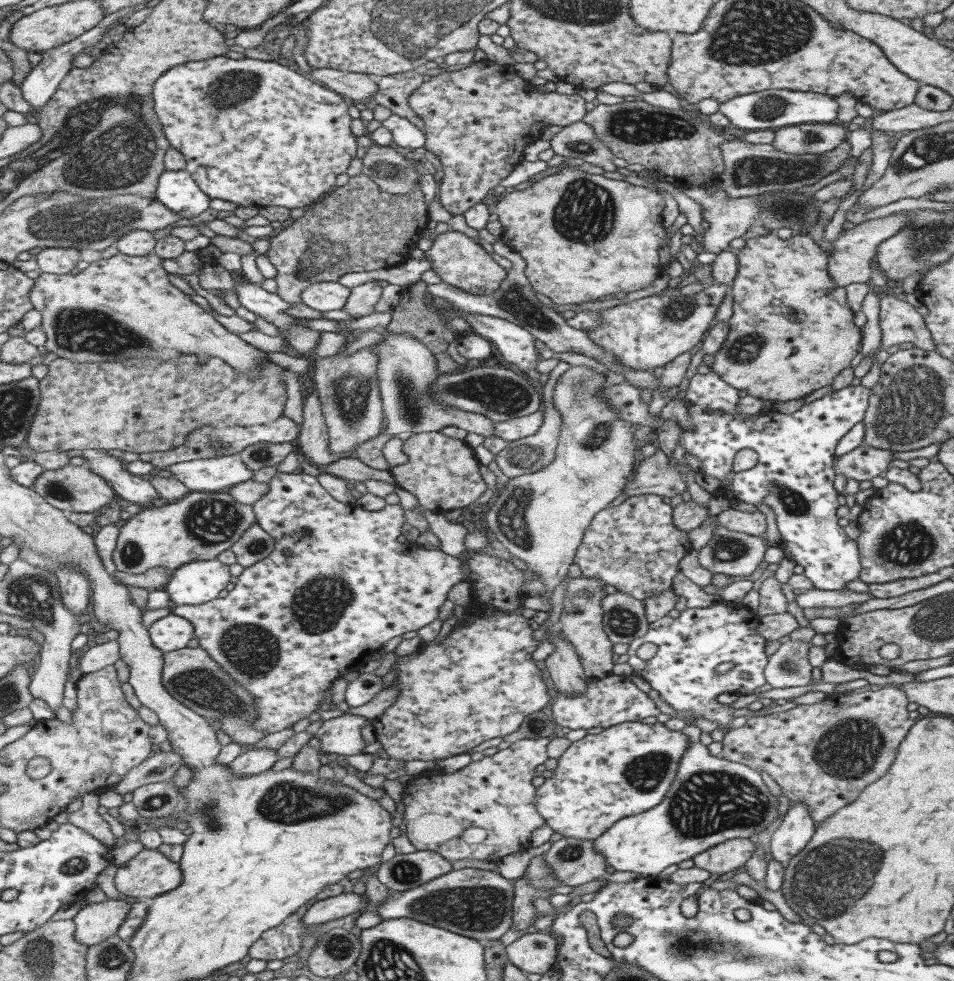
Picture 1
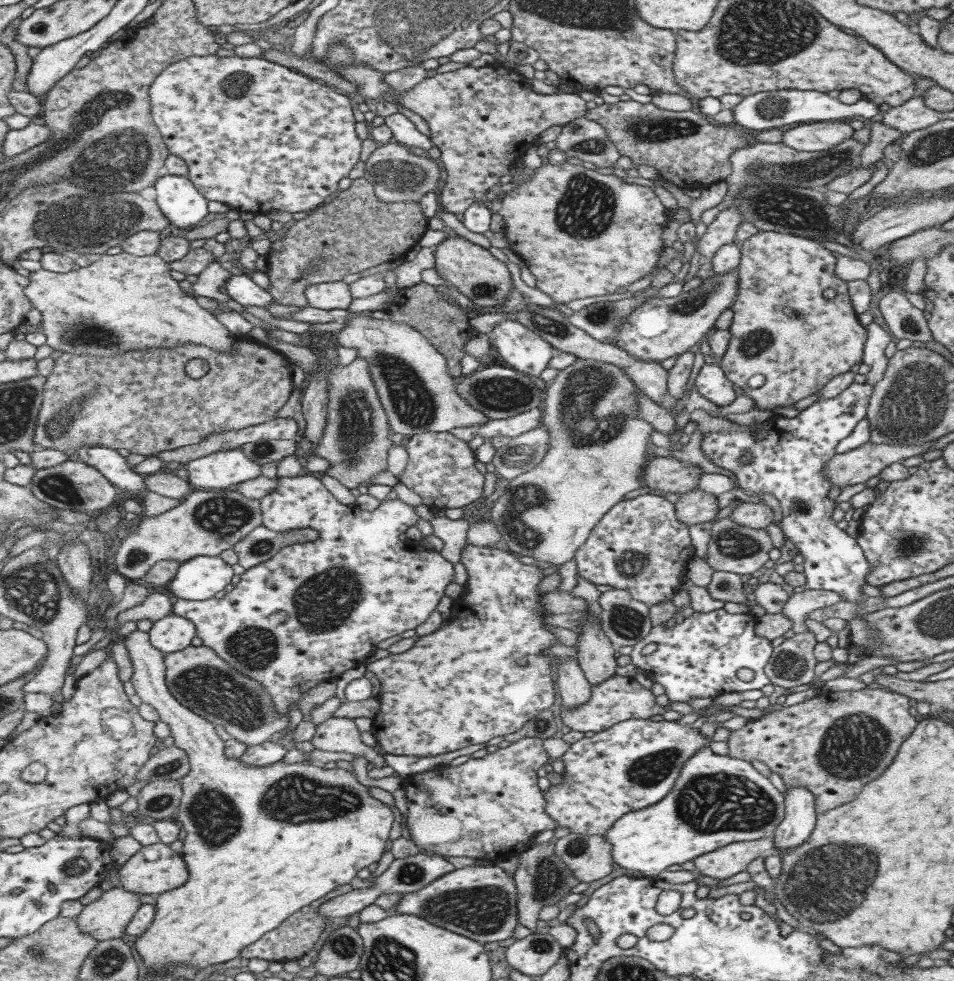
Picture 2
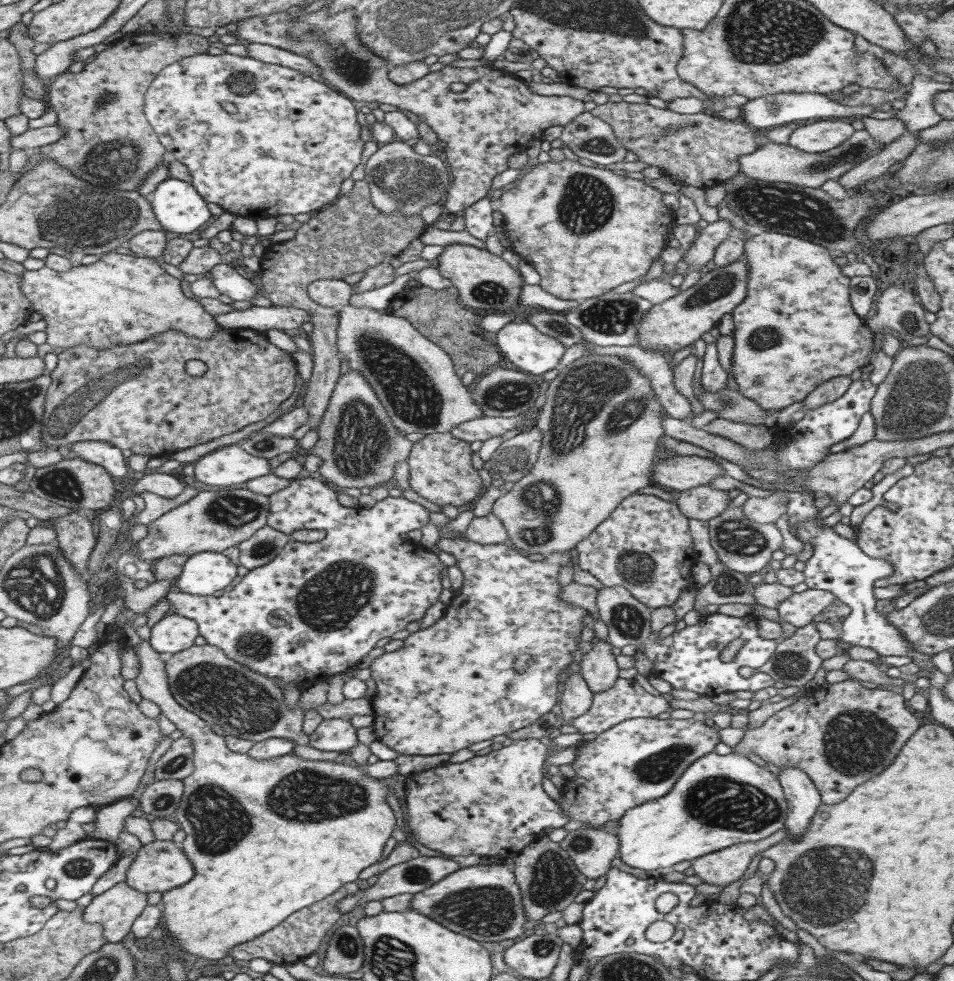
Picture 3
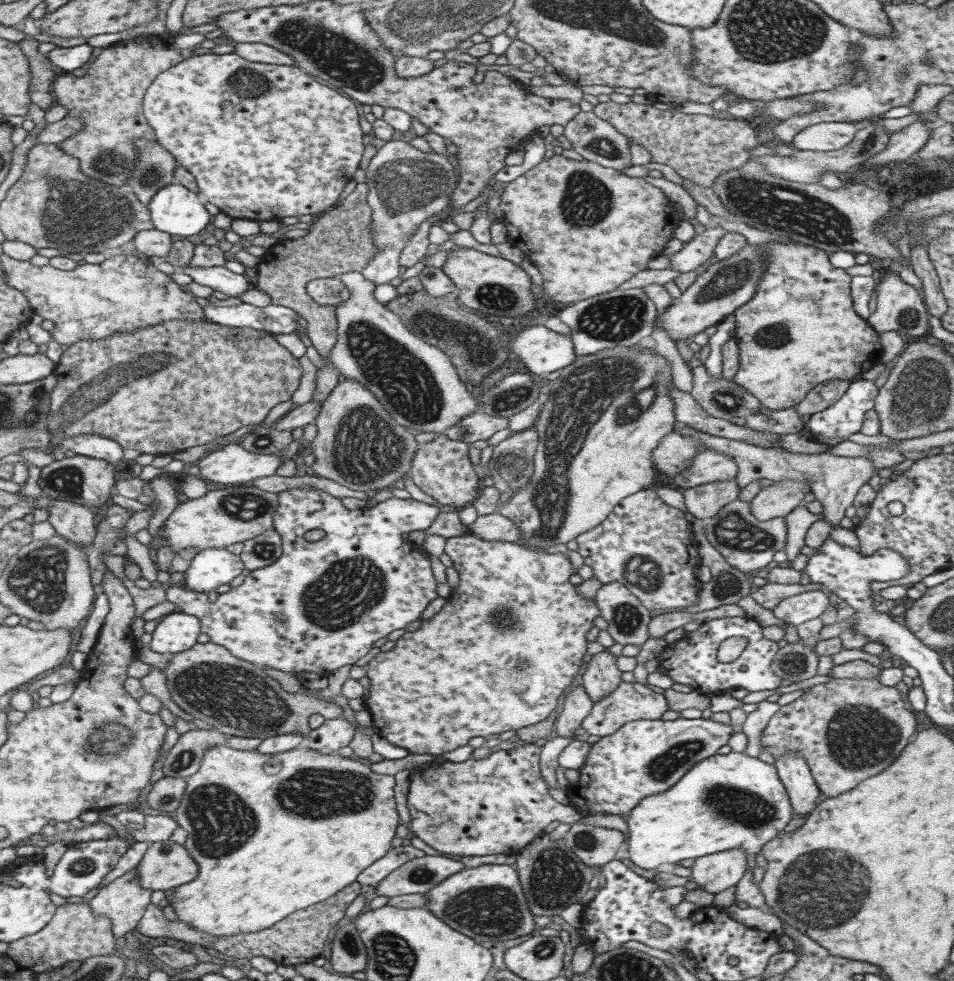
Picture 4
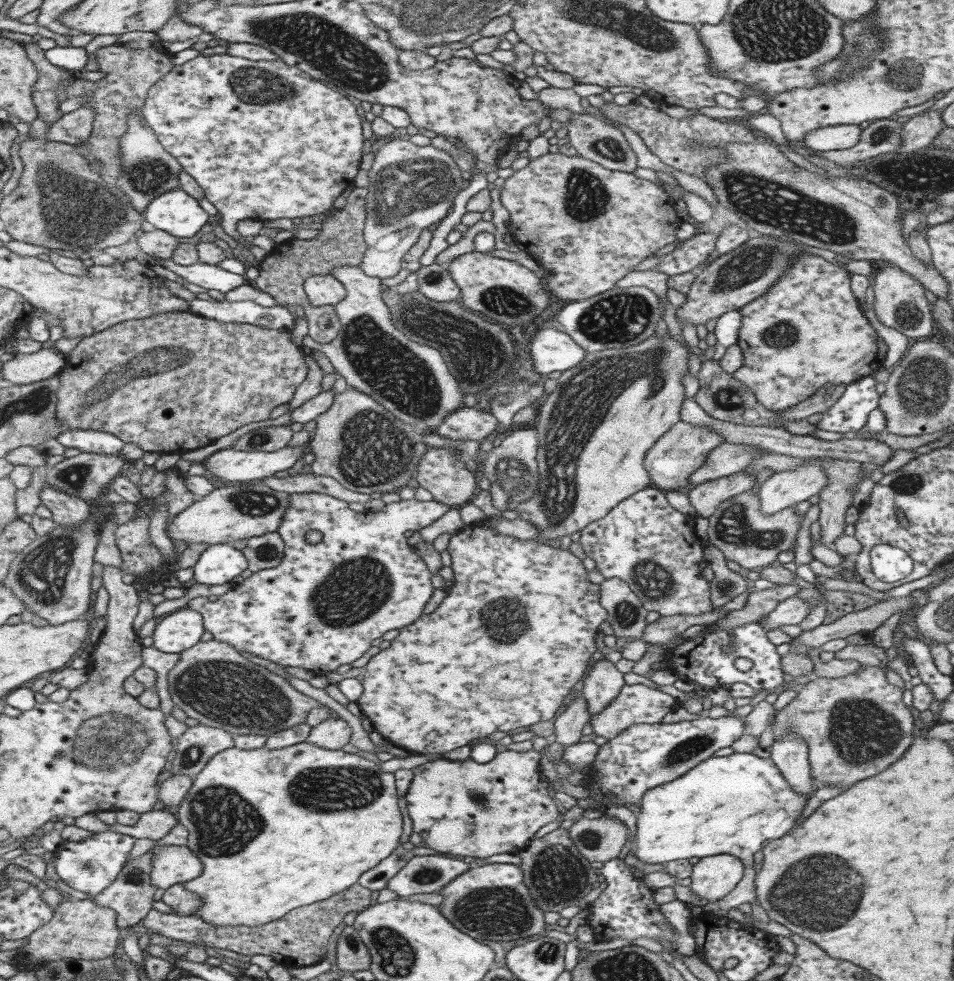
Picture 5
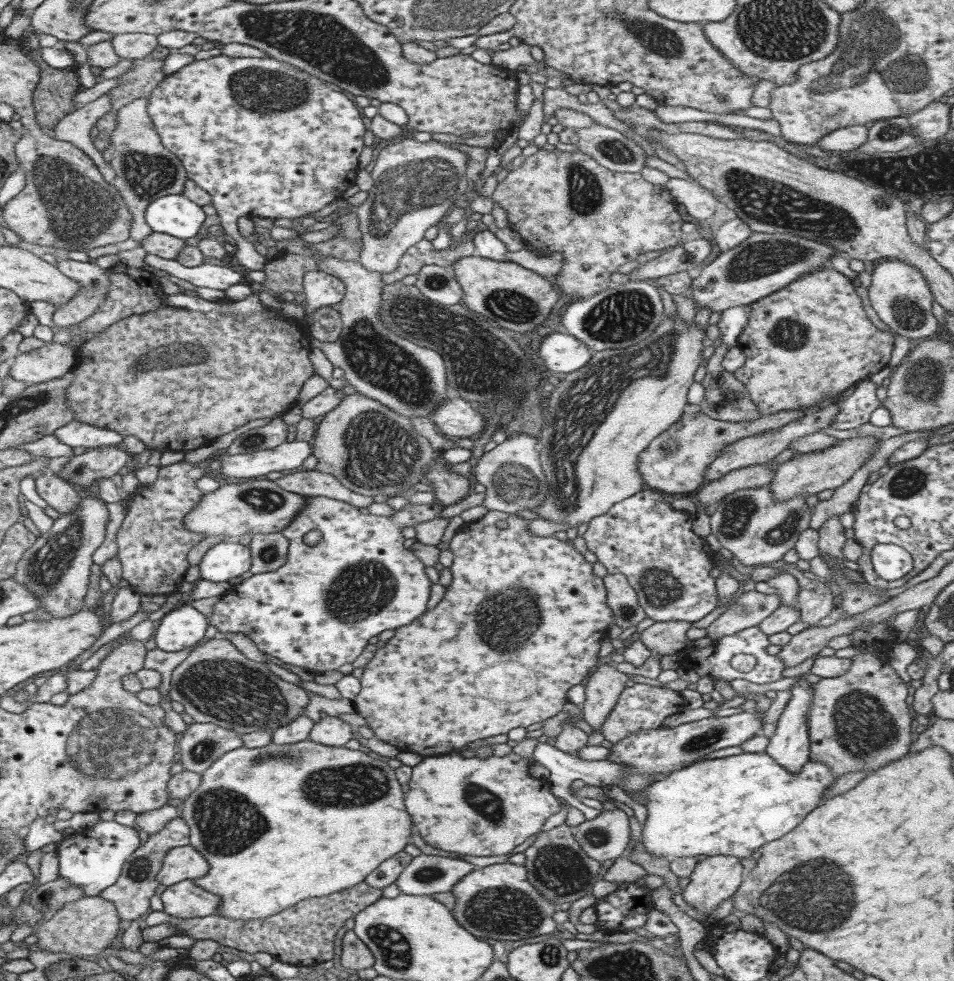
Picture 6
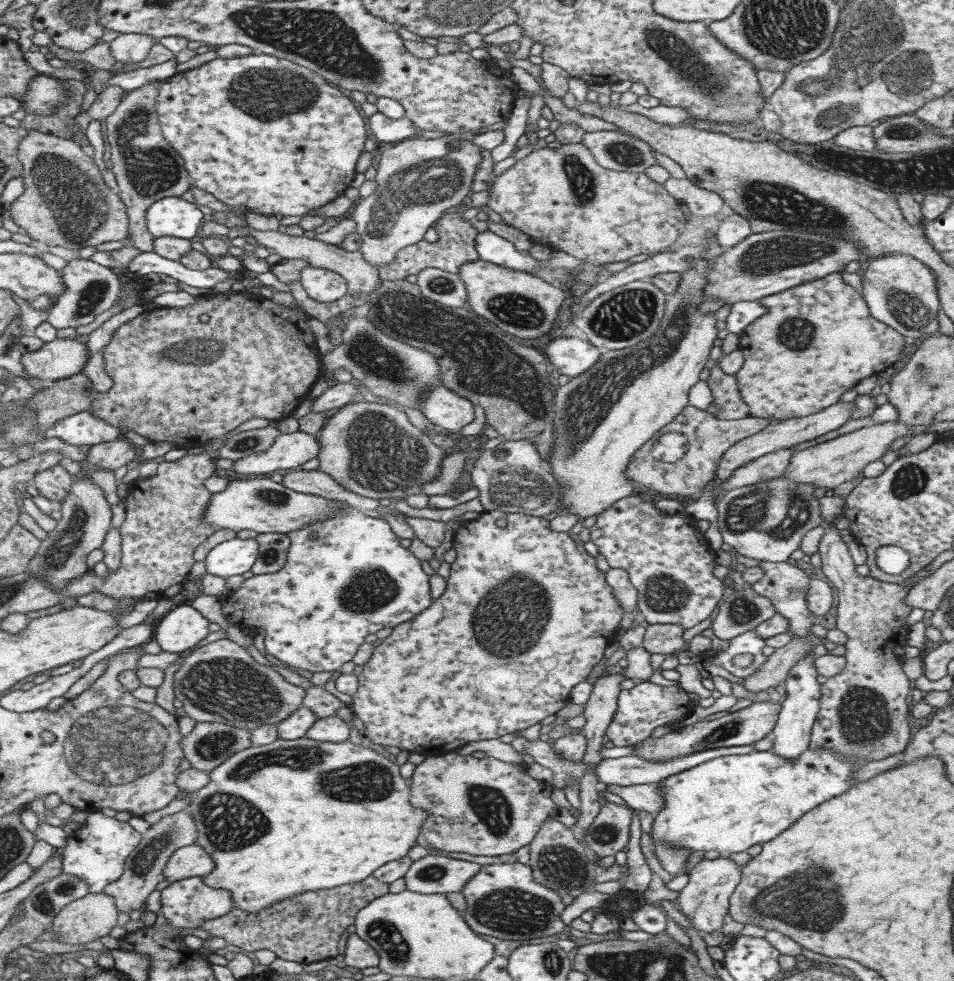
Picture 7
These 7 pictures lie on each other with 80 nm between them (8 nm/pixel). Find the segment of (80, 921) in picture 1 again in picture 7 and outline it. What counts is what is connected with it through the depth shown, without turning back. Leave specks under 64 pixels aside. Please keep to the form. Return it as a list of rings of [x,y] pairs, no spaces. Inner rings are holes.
[[[187,808],[160,818],[141,834],[139,844],[124,860],[122,873],[113,882],[104,886],[102,893],[114,900],[119,912],[127,914],[129,910],[142,911],[146,898],[155,890],[155,886],[164,880],[162,868],[169,855],[178,848],[193,844],[195,839],[195,824],[193,824],[193,819]]]

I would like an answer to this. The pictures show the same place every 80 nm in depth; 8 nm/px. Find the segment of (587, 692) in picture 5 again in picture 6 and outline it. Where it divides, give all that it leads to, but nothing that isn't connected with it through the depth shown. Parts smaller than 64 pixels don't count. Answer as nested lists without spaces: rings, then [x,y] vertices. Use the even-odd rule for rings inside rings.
[[[609,661],[601,662],[593,673],[585,678],[585,699],[580,705],[581,718],[589,724],[592,732],[598,732],[599,725],[614,707],[619,693],[625,687],[627,676],[615,669]]]

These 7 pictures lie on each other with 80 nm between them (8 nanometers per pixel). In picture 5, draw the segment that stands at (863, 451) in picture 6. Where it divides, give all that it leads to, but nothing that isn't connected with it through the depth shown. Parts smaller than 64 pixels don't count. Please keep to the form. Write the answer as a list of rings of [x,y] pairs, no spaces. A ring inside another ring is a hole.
[[[820,457],[816,458],[816,460],[806,459],[806,462],[802,462],[797,468],[790,468],[789,470],[782,470],[781,472],[773,473],[769,478],[767,478],[759,487],[756,495],[759,499],[759,511],[763,514],[775,514],[785,508],[789,508],[789,506],[794,506],[801,500],[807,500],[809,496],[813,496],[813,494],[818,494],[819,491],[822,490],[823,487],[827,484],[826,474],[824,474],[824,466],[822,464],[825,461],[838,461],[839,458],[836,457]]]

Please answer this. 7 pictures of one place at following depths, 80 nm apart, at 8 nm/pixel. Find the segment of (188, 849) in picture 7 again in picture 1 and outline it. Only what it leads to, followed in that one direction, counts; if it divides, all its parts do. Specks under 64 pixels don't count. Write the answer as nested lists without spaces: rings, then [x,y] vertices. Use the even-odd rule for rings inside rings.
[[[144,848],[117,866],[113,884],[119,895],[153,898],[174,889],[181,879],[178,863],[169,861],[156,848]]]

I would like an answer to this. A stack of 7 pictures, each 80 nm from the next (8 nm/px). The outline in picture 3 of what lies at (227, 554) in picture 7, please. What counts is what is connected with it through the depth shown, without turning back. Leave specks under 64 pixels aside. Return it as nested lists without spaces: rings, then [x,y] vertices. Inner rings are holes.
[[[201,552],[192,555],[187,557],[181,574],[174,581],[175,588],[199,598],[210,596],[228,586],[237,576],[236,565],[220,553]]]

